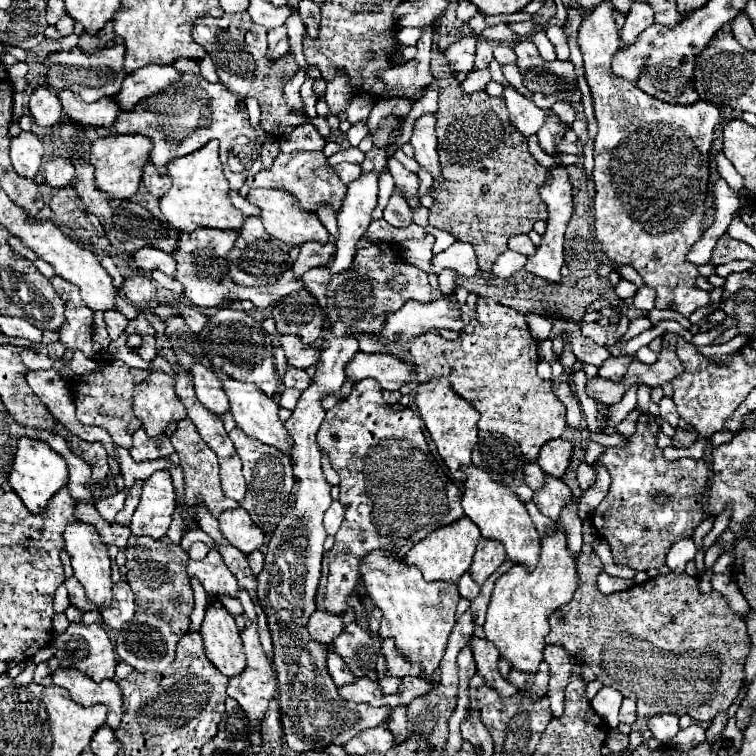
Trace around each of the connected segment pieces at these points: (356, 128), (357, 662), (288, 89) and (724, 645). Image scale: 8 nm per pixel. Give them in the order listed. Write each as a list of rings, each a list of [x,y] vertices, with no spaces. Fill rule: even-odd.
[[[362,120],[362,122],[353,124],[348,130],[348,141],[351,146],[357,147],[367,135],[369,135],[368,122]]]
[[[356,622],[348,624],[340,632],[340,636],[334,638],[332,648],[336,654],[340,654],[340,658],[346,662],[346,666],[352,670],[356,678],[366,676],[370,670],[376,668],[374,640]]]
[[[298,70],[292,78],[288,78],[288,80],[284,82],[284,98],[286,98],[286,102],[288,102],[294,110],[304,108],[304,106],[302,106],[302,98],[300,98],[300,86],[302,86],[302,82],[304,82],[304,70]]]
[[[580,552],[578,558],[576,558],[576,562],[578,562],[580,586],[578,586],[578,590],[574,592],[574,598],[568,604],[564,604],[554,614],[550,614],[550,618],[548,618],[548,622],[550,622],[550,634],[546,636],[546,644],[564,646],[570,652],[570,656],[580,656],[580,660],[582,660],[582,678],[586,682],[600,680],[604,686],[614,686],[624,698],[634,698],[636,704],[638,704],[638,716],[642,716],[642,718],[650,718],[654,714],[668,712],[668,714],[676,714],[676,716],[688,714],[696,722],[710,722],[718,712],[724,712],[724,710],[730,708],[730,704],[738,696],[740,686],[744,684],[744,664],[746,664],[746,658],[748,658],[748,652],[750,652],[750,638],[746,634],[744,620],[728,606],[728,600],[720,592],[708,592],[708,594],[704,594],[704,592],[698,590],[698,578],[692,578],[686,572],[682,572],[682,574],[668,572],[668,574],[658,574],[658,576],[646,580],[644,584],[636,584],[636,586],[632,586],[632,588],[628,588],[624,592],[616,592],[616,594],[606,596],[606,594],[602,594],[598,590],[598,584],[596,584],[598,574],[602,572],[600,558],[596,554],[588,556],[588,554]]]

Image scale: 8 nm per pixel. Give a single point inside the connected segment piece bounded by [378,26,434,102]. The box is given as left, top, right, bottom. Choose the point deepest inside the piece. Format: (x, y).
(403, 82)

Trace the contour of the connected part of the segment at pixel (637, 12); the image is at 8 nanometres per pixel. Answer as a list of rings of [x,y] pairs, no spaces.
[[[634,2],[632,8],[630,8],[630,12],[626,14],[626,24],[620,30],[622,42],[624,44],[634,42],[638,38],[638,34],[642,30],[646,30],[652,22],[654,22],[654,10],[650,8],[650,4],[646,4],[646,2]]]

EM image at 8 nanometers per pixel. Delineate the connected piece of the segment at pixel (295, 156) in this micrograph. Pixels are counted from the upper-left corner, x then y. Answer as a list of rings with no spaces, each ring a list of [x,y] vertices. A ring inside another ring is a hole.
[[[322,152],[280,154],[270,170],[260,170],[258,174],[248,176],[246,186],[248,188],[278,188],[278,190],[290,192],[292,196],[296,196],[296,200],[300,200],[300,206],[306,212],[316,212],[320,206],[332,206],[334,214],[338,214],[346,198],[346,184],[342,184],[342,180],[330,168]]]

